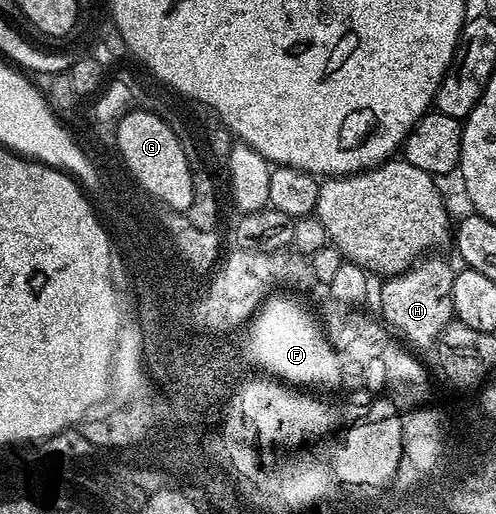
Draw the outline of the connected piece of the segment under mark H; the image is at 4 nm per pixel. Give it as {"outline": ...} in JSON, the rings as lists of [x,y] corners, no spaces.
{"outline":[[[423,256],[403,274],[395,274],[383,281],[386,283],[382,286],[381,321],[393,327],[407,343],[415,342],[418,346],[437,343],[444,327],[454,318],[452,284],[456,270],[438,257],[442,256]]]}

